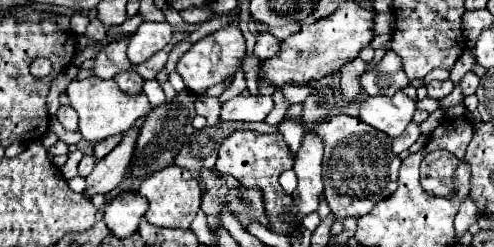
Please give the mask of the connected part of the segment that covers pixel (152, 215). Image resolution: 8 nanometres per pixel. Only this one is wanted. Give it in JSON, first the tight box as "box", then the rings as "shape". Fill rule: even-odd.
{"box":[138,165,202,227],"shape":[[[170,165],[168,169],[152,173],[146,181],[142,181],[138,193],[142,197],[146,197],[150,203],[150,207],[144,215],[146,221],[150,221],[152,225],[158,225],[158,227],[190,227],[190,223],[194,221],[196,213],[200,211],[200,203],[202,203],[200,183],[192,177],[190,171],[186,171],[178,165]]]}

